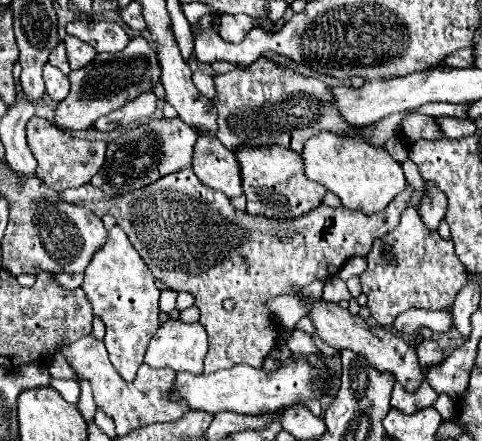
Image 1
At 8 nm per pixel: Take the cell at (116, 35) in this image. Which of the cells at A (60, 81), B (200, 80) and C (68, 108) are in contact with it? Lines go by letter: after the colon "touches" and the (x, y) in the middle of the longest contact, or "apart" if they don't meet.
A: apart
B: apart
C: touches (115, 52)

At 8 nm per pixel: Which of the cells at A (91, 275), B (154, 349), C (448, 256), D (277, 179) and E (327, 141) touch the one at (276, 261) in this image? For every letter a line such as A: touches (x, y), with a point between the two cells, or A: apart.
A: touches (137, 250)
B: touches (207, 344)
C: touches (386, 233)
D: touches (282, 218)
E: touches (376, 212)

